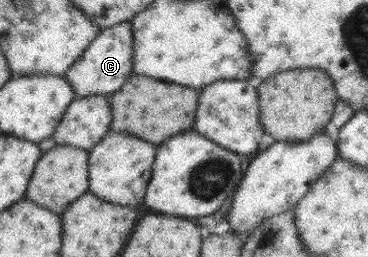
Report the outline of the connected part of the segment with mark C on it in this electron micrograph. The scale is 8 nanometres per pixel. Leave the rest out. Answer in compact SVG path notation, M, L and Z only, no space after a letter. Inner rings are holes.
M122 21L114 27L102 28L87 49L75 59L63 77L75 92L76 98L107 96L119 91L133 75L131 22Z

